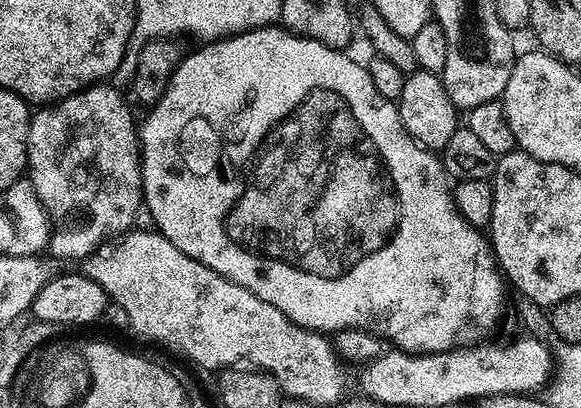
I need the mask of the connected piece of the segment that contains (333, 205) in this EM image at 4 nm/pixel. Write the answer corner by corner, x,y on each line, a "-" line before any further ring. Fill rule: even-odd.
280,25
261,26
258,30
248,30
242,34
232,34
230,38
218,38
206,41
198,45
194,54
186,53
181,59
181,63
175,68
175,72
169,77
167,88
158,102
152,103
149,115
139,126
139,157
141,159
141,184
143,187
143,205
151,212
153,226
179,252
187,252
195,260
199,260
207,268
219,272
227,280
247,288
247,292
255,292
259,300
267,300
267,304
279,308
283,316
287,316
295,324
305,327
306,330
318,332
336,332
347,328
359,328
377,335
386,343
392,344
396,349
405,351
406,354
442,354
448,350
459,350
467,346
476,346
482,341
481,330
488,326
493,326
501,318
501,309
505,306
505,290
507,282
501,272
501,267
497,264
497,257
493,255
493,247
486,235
478,227
473,226
457,211
457,206
453,202
453,191
450,179
447,177
445,167
441,164
441,159
432,150
425,146
420,146
414,138
403,128
403,120
399,116
396,105
390,99
379,96
375,92
375,84
371,84
371,76
364,65
361,66
353,58
348,58
345,50
336,50
327,44
319,44
319,40
301,38
297,34
291,34

